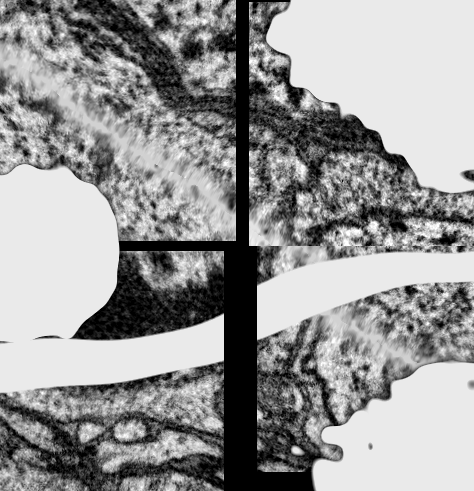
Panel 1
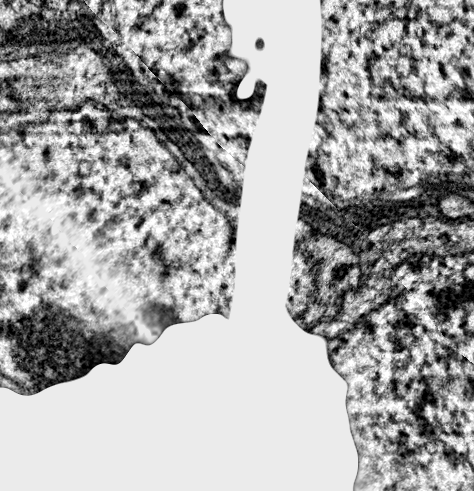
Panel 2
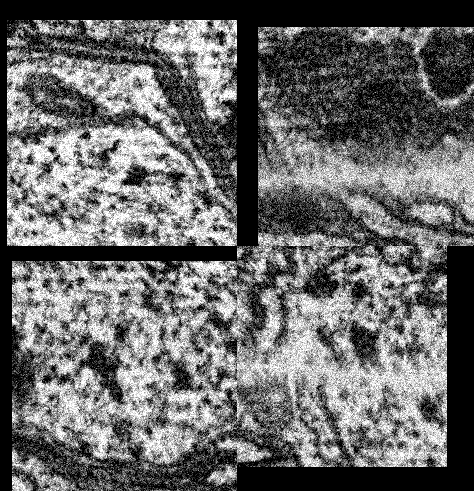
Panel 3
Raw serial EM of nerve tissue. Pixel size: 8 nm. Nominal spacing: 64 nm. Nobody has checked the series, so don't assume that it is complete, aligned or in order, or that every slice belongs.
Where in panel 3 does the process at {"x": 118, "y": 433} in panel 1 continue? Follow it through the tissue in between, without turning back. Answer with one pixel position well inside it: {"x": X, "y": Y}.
{"x": 434, "y": 215}

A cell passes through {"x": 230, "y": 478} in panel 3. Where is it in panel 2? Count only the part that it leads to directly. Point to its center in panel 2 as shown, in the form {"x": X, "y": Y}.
{"x": 452, "y": 206}

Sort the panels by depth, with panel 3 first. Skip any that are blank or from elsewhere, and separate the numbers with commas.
3, 2, 1

